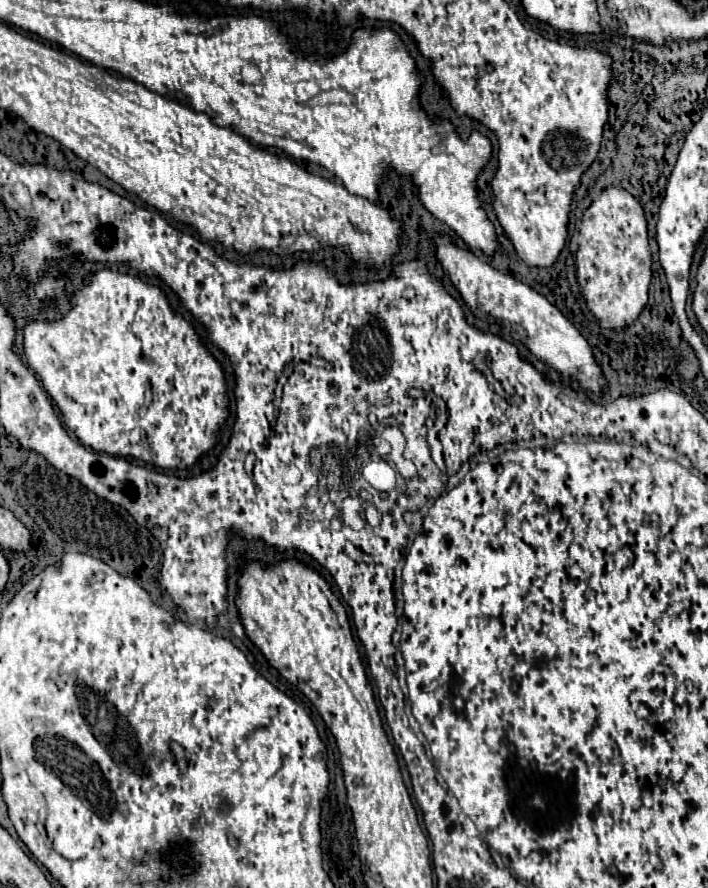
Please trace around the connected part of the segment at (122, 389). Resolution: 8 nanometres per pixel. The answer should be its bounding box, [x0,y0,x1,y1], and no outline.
[23,270,227,470]

